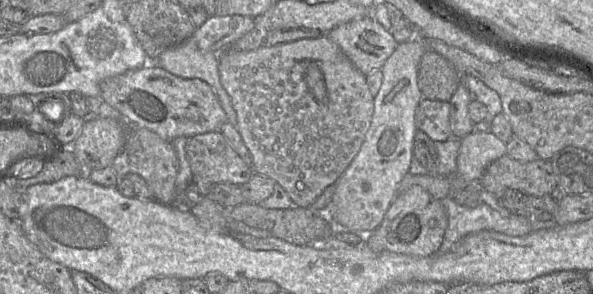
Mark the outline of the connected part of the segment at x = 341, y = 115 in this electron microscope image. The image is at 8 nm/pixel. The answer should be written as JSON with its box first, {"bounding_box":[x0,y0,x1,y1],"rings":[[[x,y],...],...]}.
{"bounding_box":[217,36,374,208],"rings":[[[327,36],[304,38],[275,46],[261,47],[251,51],[237,51],[228,47],[217,53],[217,55],[220,83],[229,95],[232,106],[236,111],[237,123],[235,128],[240,133],[244,144],[252,156],[252,171],[269,177],[281,185],[296,207],[308,208],[328,186],[336,183],[356,157],[365,140],[374,113],[374,97],[367,85],[366,75],[360,72],[340,47]]]}

